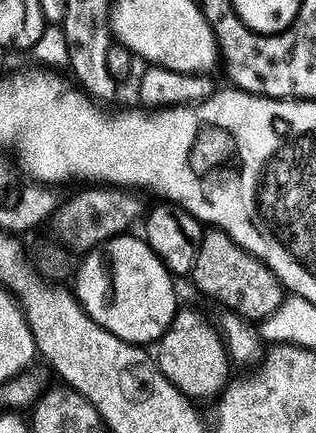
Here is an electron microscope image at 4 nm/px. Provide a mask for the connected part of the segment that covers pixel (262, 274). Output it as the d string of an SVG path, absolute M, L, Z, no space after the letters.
M206 231L199 246L199 258L195 258L195 270L191 283L205 296L218 300L225 310L237 313L250 322L262 322L275 314L287 299L286 289L275 273L259 258L252 256L225 232Z

